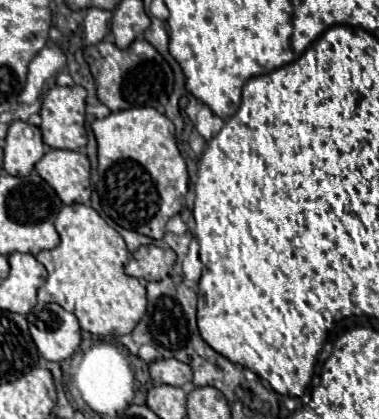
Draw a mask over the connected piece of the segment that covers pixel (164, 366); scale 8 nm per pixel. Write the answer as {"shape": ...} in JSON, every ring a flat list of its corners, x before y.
{"shape":[[159,359,159,361,153,361,149,365,149,371,151,371,151,379,155,381,155,385,175,385,175,387,181,387,185,385,187,381,193,379,193,371,187,363,181,363,177,359]]}

